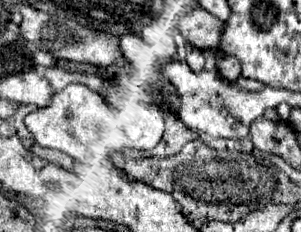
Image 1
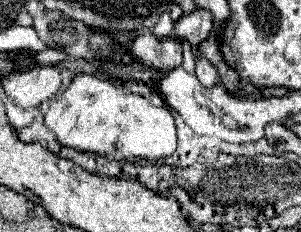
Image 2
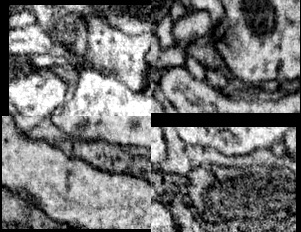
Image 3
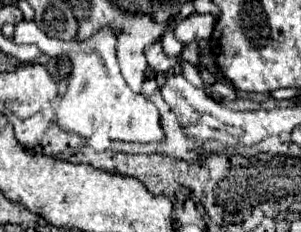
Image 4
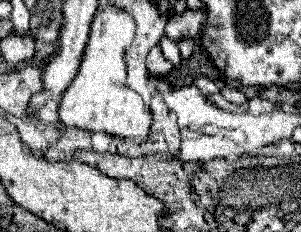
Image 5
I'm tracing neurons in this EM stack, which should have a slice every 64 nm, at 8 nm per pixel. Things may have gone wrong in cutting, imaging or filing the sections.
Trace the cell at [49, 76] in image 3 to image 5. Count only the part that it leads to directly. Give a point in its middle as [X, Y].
[13, 92]

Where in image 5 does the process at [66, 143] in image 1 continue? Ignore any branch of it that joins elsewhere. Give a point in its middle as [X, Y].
[99, 101]

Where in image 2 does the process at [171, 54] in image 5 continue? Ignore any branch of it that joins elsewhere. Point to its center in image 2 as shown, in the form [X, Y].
[165, 28]

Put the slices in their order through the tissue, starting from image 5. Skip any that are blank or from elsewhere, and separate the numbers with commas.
5, 4, 3, 2, 1

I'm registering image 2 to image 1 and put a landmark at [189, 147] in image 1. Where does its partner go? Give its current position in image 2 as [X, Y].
[202, 154]

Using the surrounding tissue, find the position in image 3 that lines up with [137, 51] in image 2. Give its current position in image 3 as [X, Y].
[146, 56]

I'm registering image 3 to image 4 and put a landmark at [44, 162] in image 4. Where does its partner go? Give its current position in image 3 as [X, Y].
[47, 155]

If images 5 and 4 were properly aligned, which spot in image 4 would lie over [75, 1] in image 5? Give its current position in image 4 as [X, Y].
[78, 1]

